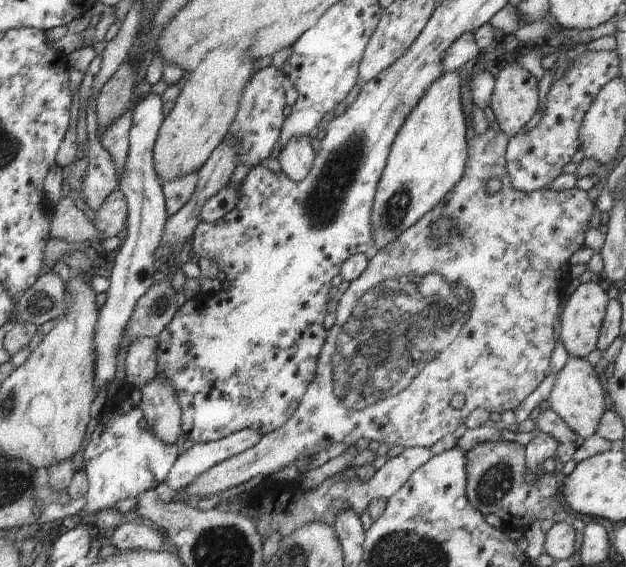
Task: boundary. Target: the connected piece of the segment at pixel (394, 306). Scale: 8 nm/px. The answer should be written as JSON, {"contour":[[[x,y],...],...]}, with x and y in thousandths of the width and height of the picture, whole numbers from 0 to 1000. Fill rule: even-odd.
{"contour":[[[789,226],[760,238],[748,249],[748,282],[741,310],[728,323],[728,328],[696,362],[685,376],[681,376],[663,397],[649,404],[629,427],[618,436],[599,443],[591,450],[588,473],[567,496],[559,499],[556,511],[540,522],[542,538],[537,545],[535,573],[524,584],[516,616],[513,617],[506,651],[497,677],[486,693],[479,716],[454,750],[433,764],[422,765],[414,781],[366,808],[363,813],[342,820],[332,832],[323,834],[313,847],[294,864],[296,877],[291,882],[275,885],[294,885],[302,889],[302,878],[329,877],[329,873],[351,871],[359,864],[388,855],[393,850],[414,845],[428,845],[433,836],[450,831],[489,802],[502,804],[516,792],[524,792],[532,781],[550,781],[565,788],[573,774],[601,778],[609,785],[623,785],[623,790],[642,787],[647,790],[688,790],[712,767],[725,765],[735,750],[741,748],[754,725],[773,720],[780,727],[804,730],[810,725],[823,725],[874,665],[882,621],[887,616],[885,566],[891,556],[891,541],[903,524],[903,511],[912,497],[909,455],[931,436],[936,407],[939,407],[944,381],[952,369],[939,346],[923,333],[915,332],[904,339],[885,339],[883,335],[861,335],[851,340],[835,340],[818,332],[810,296],[808,263],[813,243],[799,229]],[[783,316],[796,316],[802,325],[792,340],[780,340],[778,323]],[[706,383],[724,384],[730,400],[724,418],[711,430],[701,432],[685,407],[687,393],[703,388]],[[732,693],[744,698],[744,713],[738,721],[728,723],[719,716],[719,705]]]}

